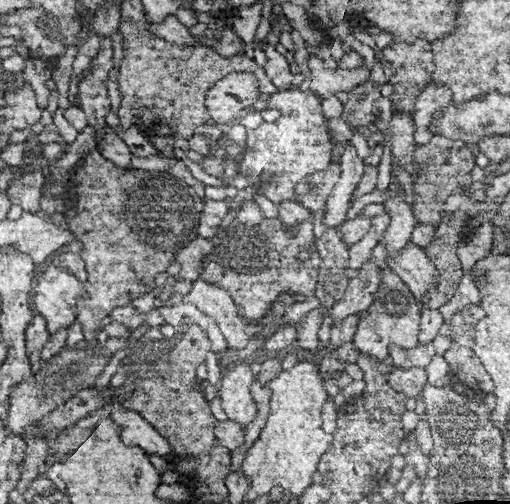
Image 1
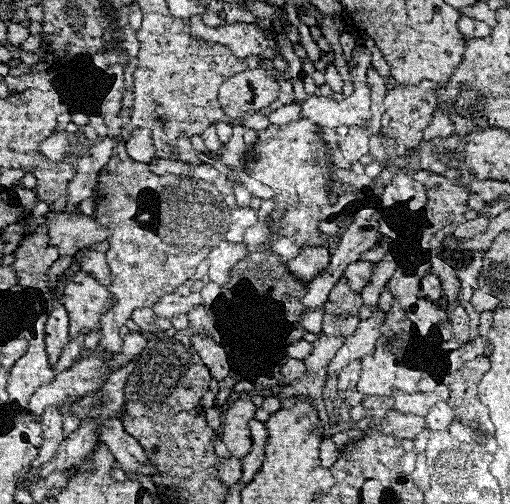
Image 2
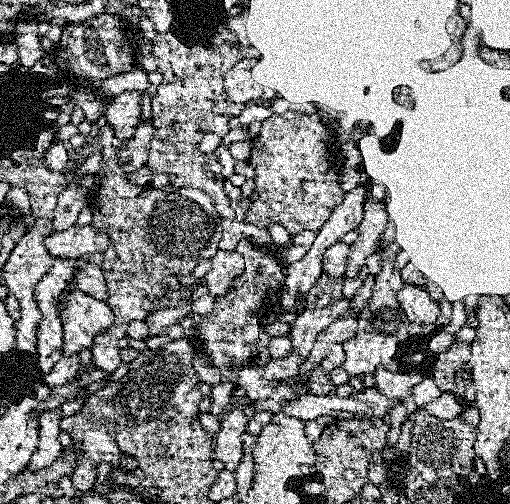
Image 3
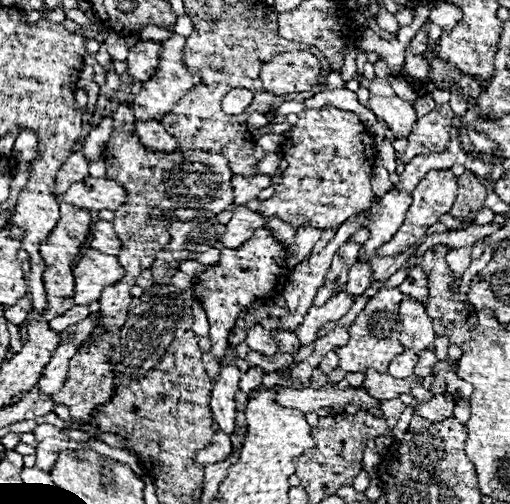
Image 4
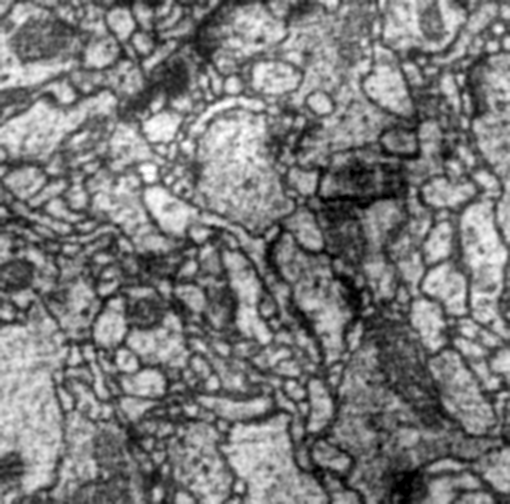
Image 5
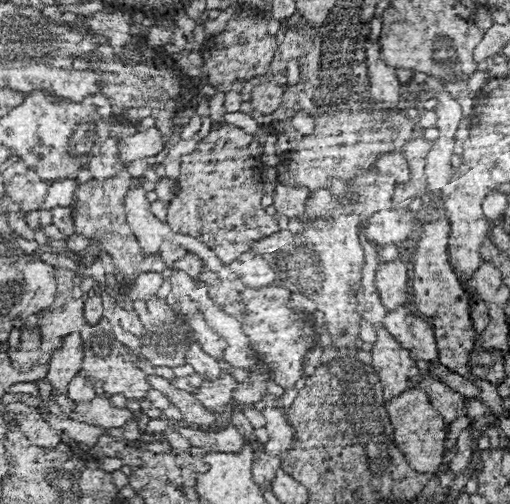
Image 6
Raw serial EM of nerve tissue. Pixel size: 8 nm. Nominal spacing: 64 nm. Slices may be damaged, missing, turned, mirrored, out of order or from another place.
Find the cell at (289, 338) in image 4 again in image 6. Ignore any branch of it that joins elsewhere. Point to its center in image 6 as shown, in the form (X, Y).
(188, 384)

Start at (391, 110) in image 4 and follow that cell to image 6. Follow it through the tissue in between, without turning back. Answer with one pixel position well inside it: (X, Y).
(147, 144)

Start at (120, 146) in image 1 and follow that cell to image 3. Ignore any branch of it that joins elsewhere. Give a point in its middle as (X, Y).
(134, 155)

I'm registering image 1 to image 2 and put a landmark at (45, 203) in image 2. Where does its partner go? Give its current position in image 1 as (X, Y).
(16, 209)

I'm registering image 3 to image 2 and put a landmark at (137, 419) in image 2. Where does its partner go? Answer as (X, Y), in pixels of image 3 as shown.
(131, 430)

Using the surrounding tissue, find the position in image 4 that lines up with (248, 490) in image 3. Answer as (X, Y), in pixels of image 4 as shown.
(242, 450)

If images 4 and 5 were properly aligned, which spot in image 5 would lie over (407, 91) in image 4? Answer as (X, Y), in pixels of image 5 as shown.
(156, 97)

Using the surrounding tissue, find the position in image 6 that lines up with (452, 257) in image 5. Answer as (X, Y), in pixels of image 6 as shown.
(414, 298)

